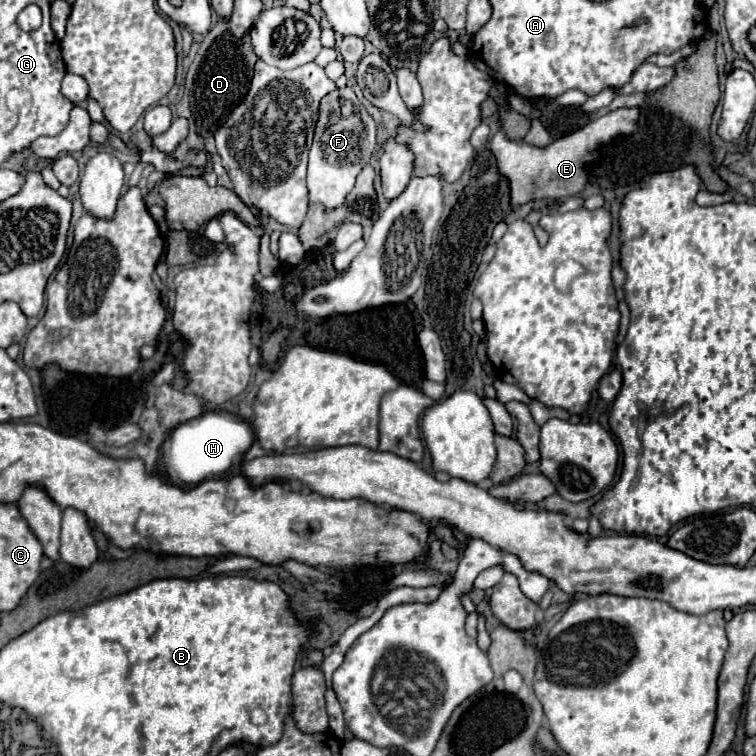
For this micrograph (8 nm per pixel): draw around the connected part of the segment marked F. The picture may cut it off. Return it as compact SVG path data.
M351 88L335 90L321 100L319 122L307 166L307 190L311 204L323 204L329 212L339 208L339 202L343 202L351 192L357 174L363 170L363 166L367 166L375 150L375 132L375 120Z

